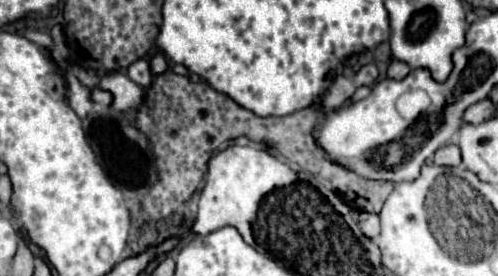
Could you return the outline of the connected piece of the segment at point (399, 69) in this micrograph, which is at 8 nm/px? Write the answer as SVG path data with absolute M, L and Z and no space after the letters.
M392 61L390 67L388 67L388 77L396 79L396 81L404 79L408 73L410 73L410 67L406 63L402 63L402 61Z

